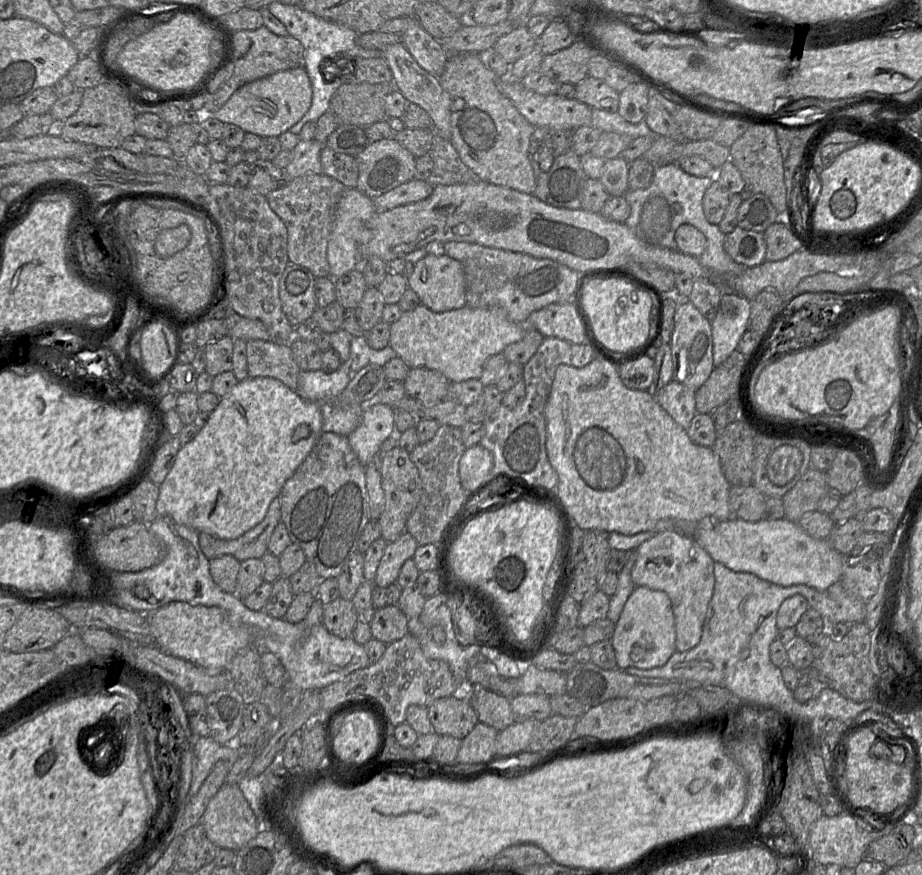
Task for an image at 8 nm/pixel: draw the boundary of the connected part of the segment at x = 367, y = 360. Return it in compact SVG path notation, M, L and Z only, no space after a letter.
M366 336L351 337L350 357L341 363L343 369L349 375L354 375L367 365L378 365L383 367L389 360L397 357L395 351L387 346L381 350L371 348L366 340Z

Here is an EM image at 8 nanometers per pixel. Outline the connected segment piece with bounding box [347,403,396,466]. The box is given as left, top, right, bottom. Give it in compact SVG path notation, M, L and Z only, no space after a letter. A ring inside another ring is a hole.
M377 403L367 406L358 427L347 436L349 444L360 463L369 464L380 451L381 444L394 436L395 410Z

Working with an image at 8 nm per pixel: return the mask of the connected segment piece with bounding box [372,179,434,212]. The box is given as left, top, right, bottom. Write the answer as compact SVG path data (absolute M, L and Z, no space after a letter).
M412 179L391 191L372 199L376 212L385 212L396 207L422 201L429 197L433 186L427 181Z

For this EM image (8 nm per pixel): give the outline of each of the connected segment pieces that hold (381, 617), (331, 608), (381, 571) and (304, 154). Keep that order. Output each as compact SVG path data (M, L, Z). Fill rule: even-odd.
M397 605L377 609L370 623L373 639L390 644L409 633L408 618Z
M341 597L324 606L322 624L339 638L351 638L358 622L358 613L352 601Z
M406 531L396 541L388 542L378 565L373 585L387 587L395 583L404 562L413 558L418 546L415 538Z
M315 139L299 142L292 151L292 160L284 169L286 183L308 174L321 174L320 153L324 145Z

